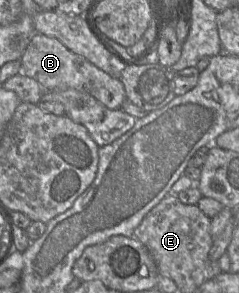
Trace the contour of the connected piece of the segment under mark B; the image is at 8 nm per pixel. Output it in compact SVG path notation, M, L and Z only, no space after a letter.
M34 33L20 61L21 72L36 80L45 91L73 88L90 94L111 110L121 109L122 103L127 99L124 85L118 76L99 69L56 38Z

